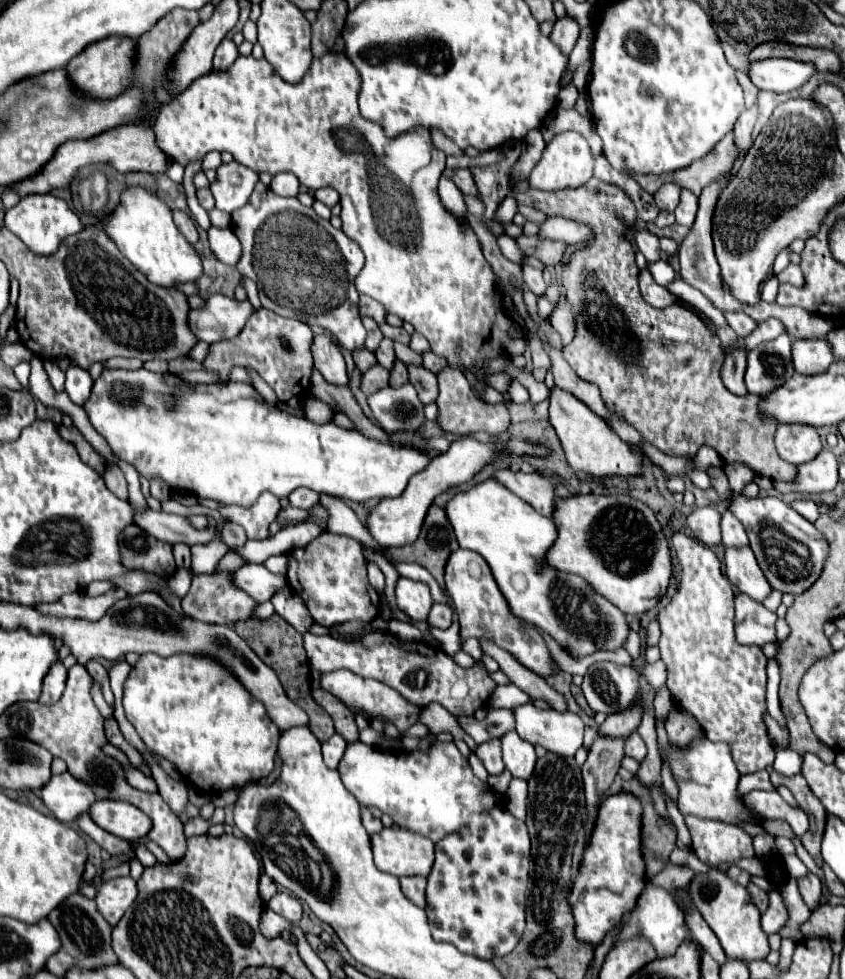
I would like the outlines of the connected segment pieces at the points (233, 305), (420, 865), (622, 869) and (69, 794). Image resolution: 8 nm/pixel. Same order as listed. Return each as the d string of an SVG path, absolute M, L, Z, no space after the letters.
M212 295L204 309L190 311L190 327L200 341L212 345L214 341L236 337L252 313L256 311L248 299L236 301L226 295Z
M384 827L372 837L374 863L394 877L428 877L434 865L434 843L406 829Z
M618 793L606 797L590 831L584 847L578 875L574 877L568 893L568 907L574 915L574 935L580 943L592 947L622 921L622 917L634 907L644 887L644 861L640 857L640 801L630 793Z
M70 773L52 775L38 795L50 813L64 823L74 821L78 813L88 811L88 807L96 801L92 789L86 783L74 779Z

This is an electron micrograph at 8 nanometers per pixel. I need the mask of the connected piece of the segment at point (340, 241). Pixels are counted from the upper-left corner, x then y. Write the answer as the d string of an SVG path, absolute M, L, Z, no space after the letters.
M258 181L248 203L232 213L232 231L242 243L242 257L236 265L240 275L252 277L258 285L262 307L282 315L298 319L310 327L322 327L332 333L332 337L350 353L364 347L366 329L358 311L358 291L354 287L354 277L362 269L362 251L354 241L330 225L330 221L320 219L312 207L304 207L296 197L280 197L270 191L270 187Z

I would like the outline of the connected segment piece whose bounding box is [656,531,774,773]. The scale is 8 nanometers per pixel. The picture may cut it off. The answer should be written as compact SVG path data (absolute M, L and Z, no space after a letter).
M674 531L672 549L680 561L682 581L670 603L656 615L660 625L660 655L668 669L668 689L674 703L684 711L692 713L696 721L706 731L706 737L716 743L726 743L730 747L732 759L740 773L754 773L766 769L774 761L774 747L768 737L764 723L766 715L766 655L756 645L740 645L734 637L734 589L728 577L722 573L720 559L712 549L700 545L696 539L682 531Z

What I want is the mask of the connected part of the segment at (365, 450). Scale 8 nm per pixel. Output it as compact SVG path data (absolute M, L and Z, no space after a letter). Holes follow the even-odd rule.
M104 369L102 375L94 381L94 387L92 387L92 395L90 399L84 403L84 409L88 413L88 419L92 423L92 427L106 439L106 443L110 445L112 453L130 463L140 477L146 477L148 481L152 479L160 479L164 481L172 491L178 491L178 493L194 493L196 497L200 499L216 499L216 501L222 501L222 503L228 503L228 505L240 505L240 507L250 507L256 503L256 499L264 493L264 491L270 491L274 493L278 499L282 497L288 497L296 487L310 487L318 493L326 493L326 495L332 495L332 497L338 497L338 499L350 499L350 501L368 501L368 499L384 499L384 497L398 497L404 489L406 489L406 483L408 479L422 471L430 457L410 445L400 445L400 443L382 443L382 441L374 441L374 439L368 439L364 437L362 433L358 431L348 431L348 429L342 429L334 423L324 423L324 425L316 425L316 423L310 423L308 419L302 419L302 417L294 417L290 415L288 411L282 411L278 409L276 405L270 405L252 385L248 383L234 383L234 381L228 381L228 383L210 383L210 385L204 385L204 383L186 383L182 381L180 377L176 377L174 373L152 373L152 371L146 371L146 369L140 369L140 371L126 371L126 369ZM114 385L118 385L120 389L120 395L122 395L122 403L124 405L116 405L114 403L114 397L110 397L110 391L114 389ZM132 389L134 393L138 393L138 401L136 405L130 405L130 393Z

